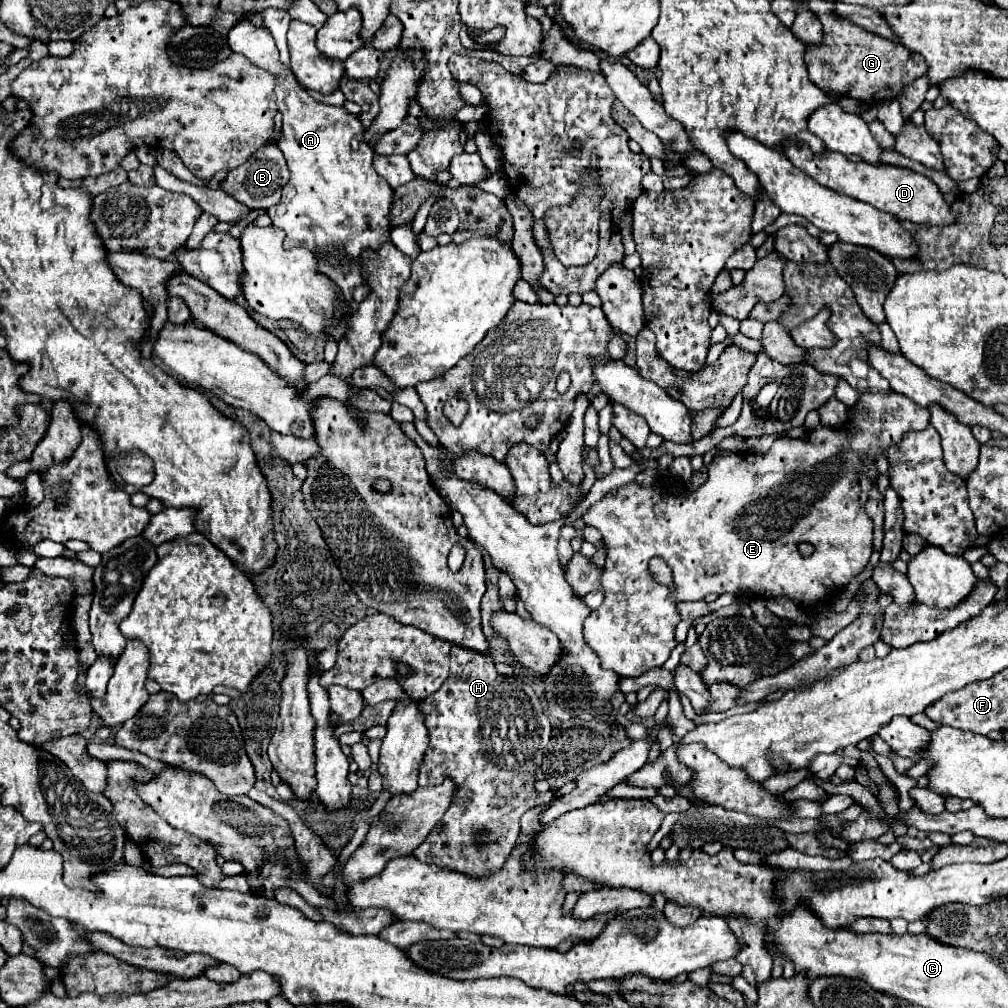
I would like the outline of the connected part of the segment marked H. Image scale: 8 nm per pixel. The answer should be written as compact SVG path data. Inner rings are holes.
M452 646L448 682L444 682L436 694L420 702L418 710L424 714L424 726L428 728L430 738L420 764L418 784L436 786L450 778L456 784L456 790L450 808L412 856L426 864L442 864L472 876L486 876L486 870L500 868L512 852L520 834L522 814L534 806L548 806L554 798L552 794L538 794L534 788L534 772L540 768L544 756L540 748L548 744L552 734L550 720L530 684L516 676L500 676L490 656L460 646ZM474 862L484 862L484 868L476 870Z

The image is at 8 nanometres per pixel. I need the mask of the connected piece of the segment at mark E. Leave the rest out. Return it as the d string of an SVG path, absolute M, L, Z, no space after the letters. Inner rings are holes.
M894 392L862 394L858 406L850 412L852 416L844 430L818 426L802 438L778 438L766 454L716 454L708 466L708 480L698 490L678 490L670 478L658 478L652 486L628 482L608 490L602 500L588 508L582 518L588 526L600 530L608 548L600 578L604 602L584 620L584 640L600 658L602 668L618 672L618 676L634 678L662 666L678 644L674 632L680 622L680 602L704 600L710 592L746 590L760 598L788 596L802 608L812 608L864 570L872 554L872 520L860 504L856 474L868 464L870 468L864 474L876 478L876 452L880 448L886 452L888 446L898 442L908 430L924 430L930 422L930 412ZM800 542L814 546L808 558L798 554ZM654 556L672 568L674 590L658 584L650 576L648 562Z

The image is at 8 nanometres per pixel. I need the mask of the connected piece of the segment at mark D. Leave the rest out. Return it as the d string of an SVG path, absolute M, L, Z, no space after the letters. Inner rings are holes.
M790 142L784 148L784 154L796 168L804 170L818 184L832 188L838 194L852 196L860 202L866 202L882 212L890 212L900 220L908 220L912 224L922 224L922 226L948 226L956 222L956 216L952 214L950 204L944 200L938 186L924 174L916 174L912 170L890 166L890 164L868 166L866 162L850 162L836 152L828 152L824 154L824 158L812 158L814 154L808 150L808 146L796 146L794 142Z

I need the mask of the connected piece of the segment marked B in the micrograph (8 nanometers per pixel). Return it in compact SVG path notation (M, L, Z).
M266 146L260 148L248 162L238 166L236 170L228 172L228 176L220 182L220 190L236 198L240 204L248 208L270 208L280 202L280 192L284 188L284 182L288 182L288 166L278 146Z

